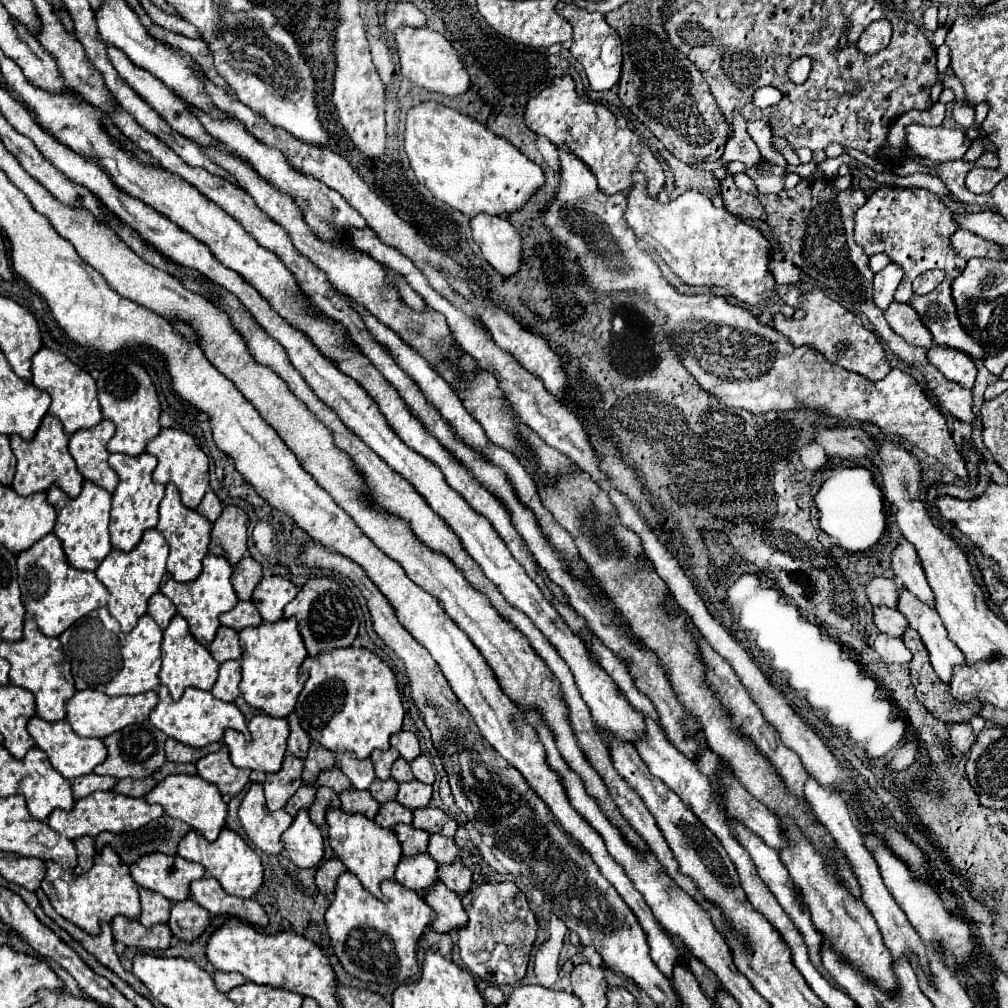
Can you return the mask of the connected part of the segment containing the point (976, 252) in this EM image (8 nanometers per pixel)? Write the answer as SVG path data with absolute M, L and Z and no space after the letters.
M961 228L957 230L953 236L951 236L951 242L953 242L953 248L955 252L969 260L969 258L989 258L989 260L1005 260L1005 254L1001 252L999 246L995 246L993 242Z

